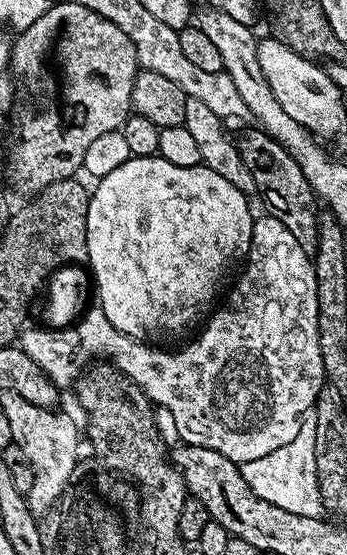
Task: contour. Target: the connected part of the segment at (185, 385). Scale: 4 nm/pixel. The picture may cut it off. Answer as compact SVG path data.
M258 215L254 219L252 243L244 268L242 278L226 297L226 305L219 304L211 312L201 326L202 334L195 341L187 340L183 349L155 347L116 331L100 307L87 308L73 327L23 328L20 348L32 355L36 367L49 375L52 383L62 391L77 382L87 368L90 356L115 365L128 375L128 379L132 379L132 383L141 387L155 406L168 408L185 444L212 447L212 451L220 451L220 455L239 463L260 459L276 451L276 447L284 447L284 443L292 443L292 439L296 439L300 427L317 403L326 375L317 331L317 283L311 254L296 243L296 238L284 223L280 223L280 219Z

